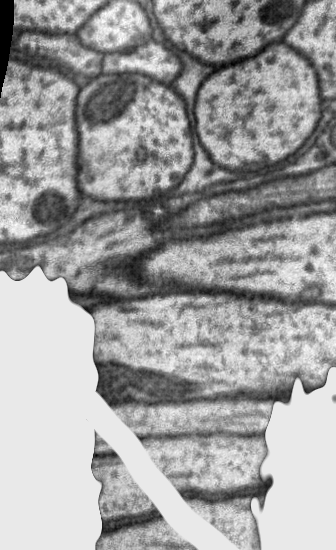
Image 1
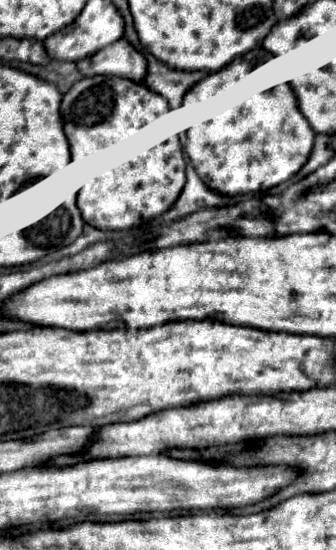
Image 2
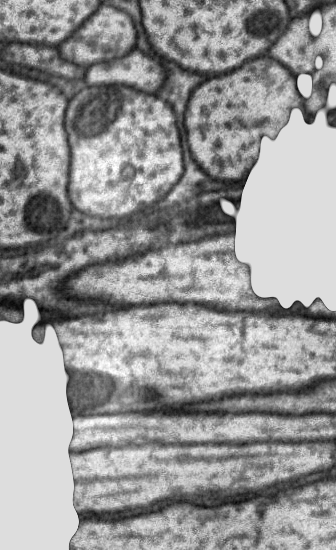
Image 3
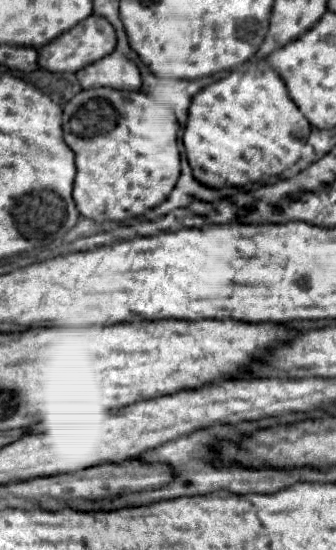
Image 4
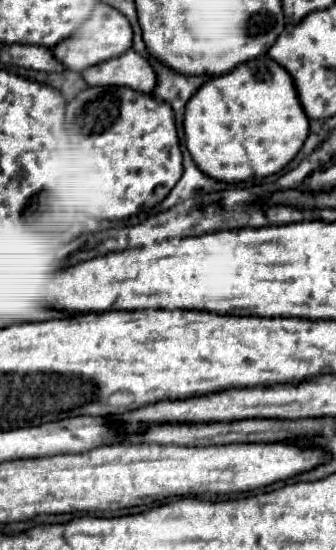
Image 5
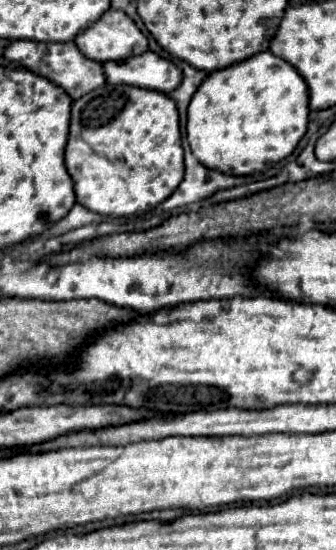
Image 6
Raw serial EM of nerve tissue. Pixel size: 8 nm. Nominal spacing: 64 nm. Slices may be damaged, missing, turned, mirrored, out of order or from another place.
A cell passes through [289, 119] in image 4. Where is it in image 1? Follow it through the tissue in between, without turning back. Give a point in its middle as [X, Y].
[252, 114]

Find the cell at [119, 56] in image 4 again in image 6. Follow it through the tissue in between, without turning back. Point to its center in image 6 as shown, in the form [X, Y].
[149, 71]

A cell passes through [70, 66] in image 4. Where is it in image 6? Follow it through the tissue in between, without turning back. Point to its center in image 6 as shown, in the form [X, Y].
[116, 37]

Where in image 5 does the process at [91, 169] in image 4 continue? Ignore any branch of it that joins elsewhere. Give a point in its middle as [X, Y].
[126, 154]

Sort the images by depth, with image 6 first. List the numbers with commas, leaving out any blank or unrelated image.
6, 1, 3, 5, 2, 4

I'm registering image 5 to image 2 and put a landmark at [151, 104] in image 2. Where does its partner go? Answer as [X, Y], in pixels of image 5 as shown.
[155, 114]

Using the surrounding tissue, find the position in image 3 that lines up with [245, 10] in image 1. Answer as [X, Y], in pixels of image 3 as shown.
[235, 20]

